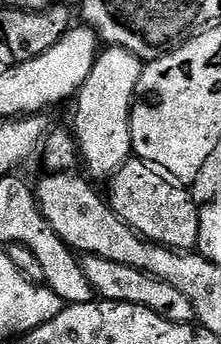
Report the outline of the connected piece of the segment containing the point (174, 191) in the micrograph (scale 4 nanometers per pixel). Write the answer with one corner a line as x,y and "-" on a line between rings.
136,157
129,158
123,166
114,173
111,180
113,192
108,192
107,202
113,211
131,229
141,234
142,239
149,239
153,243
161,243
164,247
171,247
175,251
191,251
196,248
199,237
199,203
189,196
188,186
174,181
164,171

